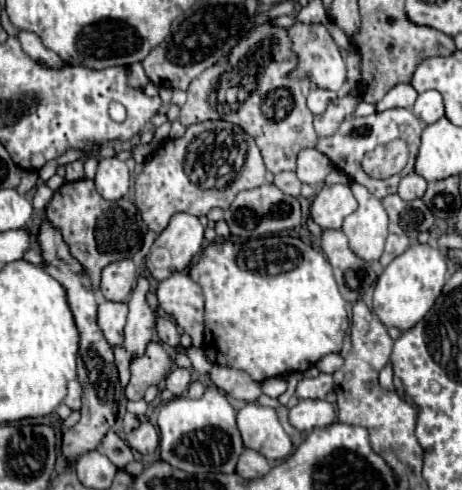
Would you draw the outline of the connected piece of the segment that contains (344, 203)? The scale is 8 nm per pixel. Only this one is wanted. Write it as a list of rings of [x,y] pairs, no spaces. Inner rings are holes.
[[[324,185],[310,205],[310,217],[322,229],[340,229],[344,217],[356,207],[358,203],[348,185]]]

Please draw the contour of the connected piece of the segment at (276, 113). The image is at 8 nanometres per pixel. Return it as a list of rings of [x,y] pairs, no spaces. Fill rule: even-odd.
[[[260,25],[242,39],[228,55],[232,69],[216,77],[210,87],[210,69],[196,77],[188,87],[188,101],[184,103],[178,121],[188,127],[208,119],[224,119],[240,125],[254,137],[262,151],[266,169],[272,173],[294,171],[300,149],[316,145],[316,131],[312,127],[312,113],[306,107],[310,83],[298,83],[288,73],[296,67],[296,57],[290,49],[286,29]]]

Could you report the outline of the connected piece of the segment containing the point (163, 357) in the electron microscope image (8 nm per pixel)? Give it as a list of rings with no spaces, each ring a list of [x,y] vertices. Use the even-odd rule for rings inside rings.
[[[150,343],[146,353],[140,359],[134,359],[130,365],[132,377],[126,385],[126,397],[130,401],[138,401],[144,397],[144,391],[150,385],[160,385],[162,379],[172,369],[172,359],[164,351],[160,343]]]

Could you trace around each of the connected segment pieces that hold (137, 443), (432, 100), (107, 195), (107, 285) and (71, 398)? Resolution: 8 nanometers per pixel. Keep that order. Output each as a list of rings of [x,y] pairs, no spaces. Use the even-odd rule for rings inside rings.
[[[148,421],[142,423],[138,429],[130,431],[128,437],[126,437],[126,443],[128,443],[132,449],[136,449],[138,453],[142,453],[142,455],[154,453],[156,447],[158,447],[158,441],[160,441],[158,429],[156,429],[152,423],[148,423]]]
[[[424,91],[418,95],[412,113],[426,125],[436,123],[440,117],[444,117],[444,101],[438,91]]]
[[[112,157],[112,159],[98,159],[98,171],[96,171],[96,189],[104,199],[120,199],[130,189],[130,173],[124,161]]]
[[[132,259],[114,261],[102,269],[100,293],[108,301],[128,301],[128,293],[132,291],[132,277],[136,277],[136,265]]]
[[[74,379],[74,381],[68,383],[68,395],[66,395],[64,403],[66,403],[72,411],[78,411],[78,409],[80,409],[80,405],[82,405],[82,387],[80,387],[78,379]]]

